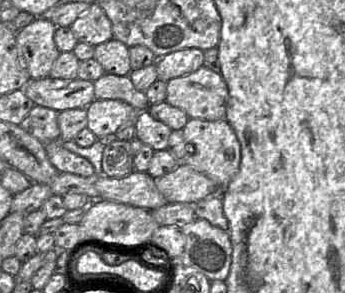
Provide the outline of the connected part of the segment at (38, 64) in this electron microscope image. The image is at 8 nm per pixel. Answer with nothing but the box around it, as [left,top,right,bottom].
[16,16,60,79]

